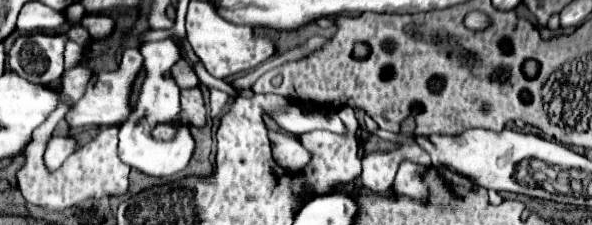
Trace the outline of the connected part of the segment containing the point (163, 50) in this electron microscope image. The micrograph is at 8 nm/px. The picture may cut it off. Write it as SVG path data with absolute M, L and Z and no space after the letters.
M173 39L163 41L151 41L141 45L141 55L145 59L145 81L141 87L139 101L131 113L131 117L121 125L119 131L119 159L129 165L131 169L137 169L139 173L145 173L149 177L157 179L171 179L179 171L187 167L193 155L195 141L187 126L179 127L174 139L169 142L154 142L151 129L155 123L167 123L177 117L179 113L179 87L177 81L171 77L171 67L183 57L179 45Z

